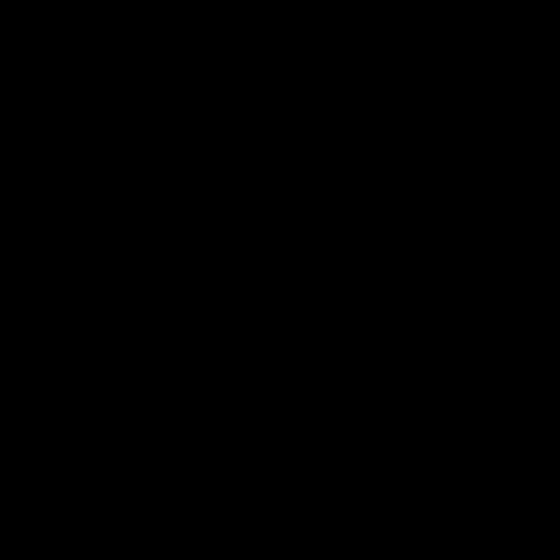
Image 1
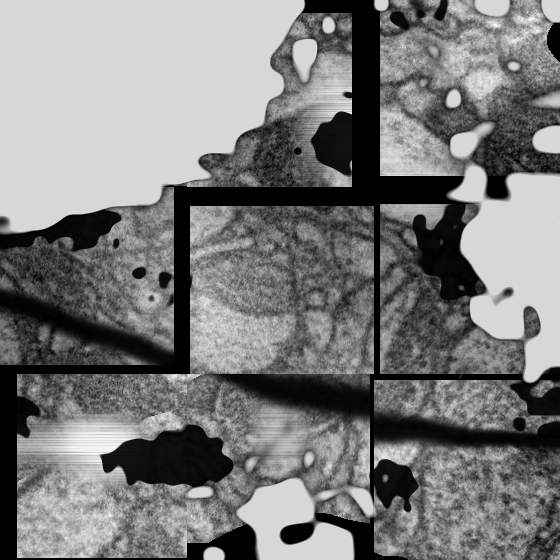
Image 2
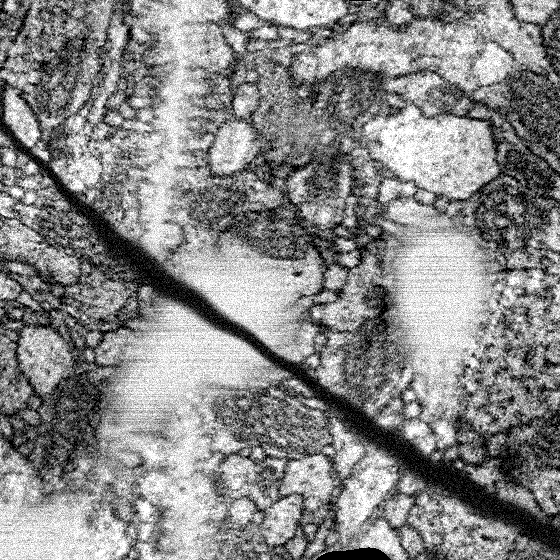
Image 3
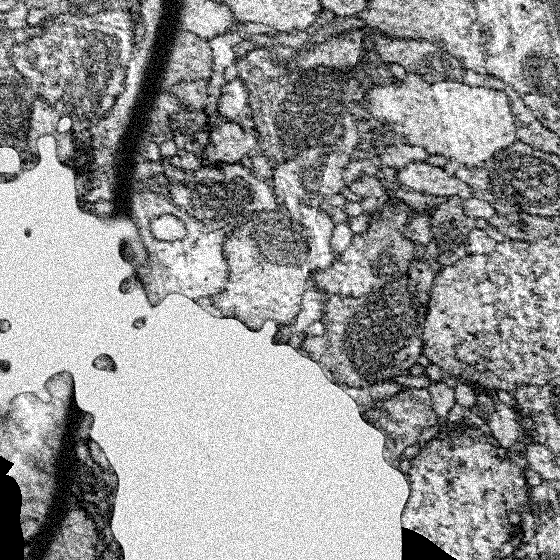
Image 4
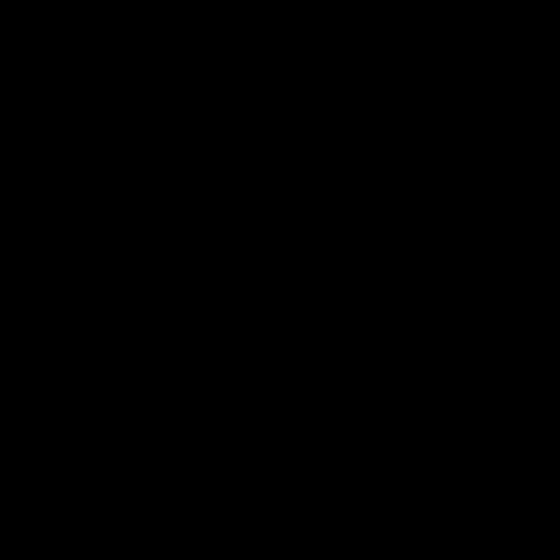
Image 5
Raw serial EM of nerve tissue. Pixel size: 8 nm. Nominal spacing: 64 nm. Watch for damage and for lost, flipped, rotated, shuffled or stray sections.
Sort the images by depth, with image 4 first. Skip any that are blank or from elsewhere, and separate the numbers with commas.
4, 3, 2

